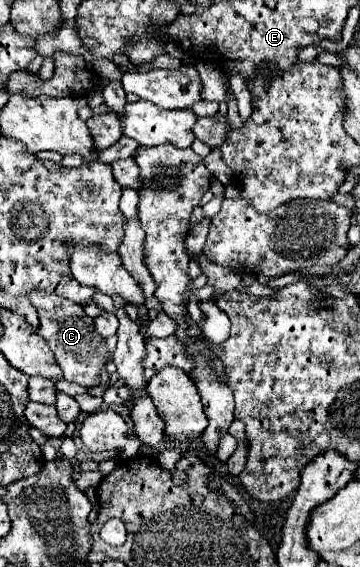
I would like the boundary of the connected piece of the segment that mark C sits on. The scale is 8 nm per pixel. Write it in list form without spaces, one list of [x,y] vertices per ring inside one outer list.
[[[30,292],[30,302],[36,306],[40,316],[40,328],[38,334],[48,342],[50,350],[54,352],[58,366],[64,372],[64,378],[68,382],[76,382],[86,388],[94,388],[100,384],[100,372],[110,362],[110,352],[106,348],[106,340],[102,340],[94,328],[94,322],[90,316],[86,316],[84,308],[80,304],[62,300],[54,294],[44,292]]]

